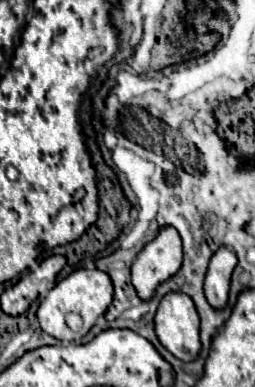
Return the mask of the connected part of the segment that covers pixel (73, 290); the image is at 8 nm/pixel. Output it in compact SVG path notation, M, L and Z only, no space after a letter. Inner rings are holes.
M76 269L66 279L62 279L54 289L50 289L50 293L46 295L44 303L38 307L40 327L48 335L56 337L58 341L74 341L74 339L80 339L80 337L84 337L90 331L90 327L96 323L96 319L108 311L108 305L112 303L112 295L114 295L112 281L110 281L110 277L106 273L102 273L98 269ZM68 313L76 313L76 315L82 317L84 325L82 325L82 329L78 333L72 331L66 325L64 319L66 319Z

